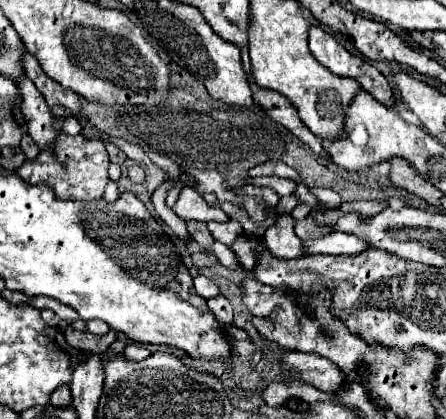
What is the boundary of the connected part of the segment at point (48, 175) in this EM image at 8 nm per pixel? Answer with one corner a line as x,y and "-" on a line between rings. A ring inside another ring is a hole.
60,135
52,147
42,149
36,157
38,163
24,161
24,165
18,169
18,175
32,183
46,183
54,189
56,197
60,199
100,199
104,195
106,183
108,183
108,151
100,139
84,139
84,135

